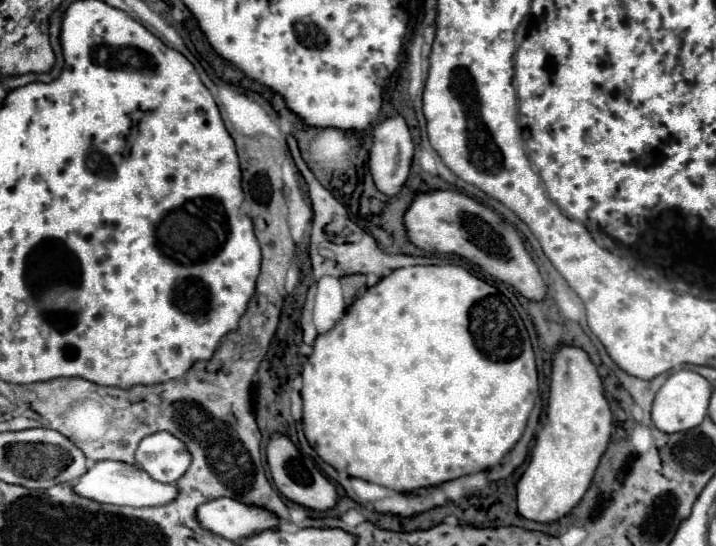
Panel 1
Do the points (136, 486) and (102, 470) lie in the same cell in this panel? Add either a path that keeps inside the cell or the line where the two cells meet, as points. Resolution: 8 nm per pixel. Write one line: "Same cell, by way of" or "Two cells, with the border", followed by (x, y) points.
Same cell, by way of (114, 478)

